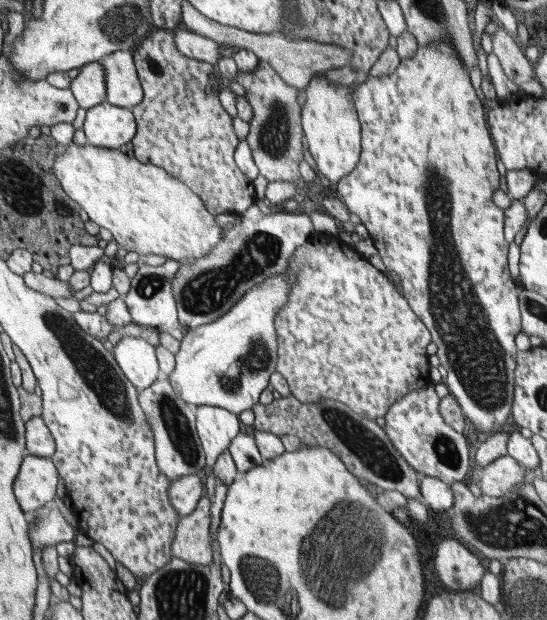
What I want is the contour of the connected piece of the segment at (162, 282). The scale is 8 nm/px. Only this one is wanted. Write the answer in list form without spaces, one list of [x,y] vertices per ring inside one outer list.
[[[168,259],[164,264],[156,266],[141,263],[139,270],[132,278],[131,290],[124,296],[132,322],[154,328],[160,333],[170,333],[178,340],[182,339],[188,330],[179,322],[178,301],[175,299],[172,287],[173,279],[180,266],[181,263],[173,259]]]

